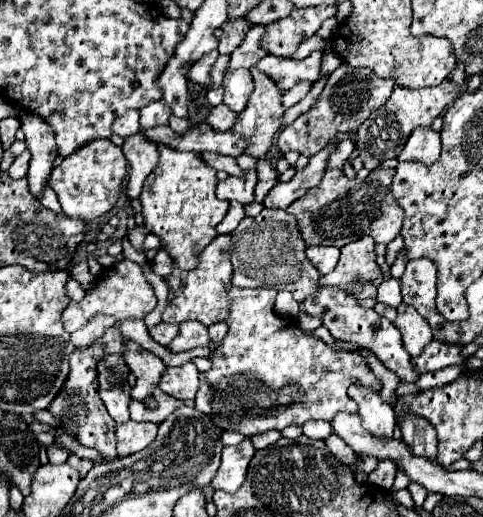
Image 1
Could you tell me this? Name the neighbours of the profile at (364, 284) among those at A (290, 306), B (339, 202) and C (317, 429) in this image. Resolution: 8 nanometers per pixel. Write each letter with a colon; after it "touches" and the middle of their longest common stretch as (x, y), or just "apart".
A: apart
B: touches (359, 238)
C: apart

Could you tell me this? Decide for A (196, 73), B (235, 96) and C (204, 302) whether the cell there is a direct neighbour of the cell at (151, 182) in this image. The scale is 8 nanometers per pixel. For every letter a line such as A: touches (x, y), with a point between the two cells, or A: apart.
A: apart
B: apart
C: touches (198, 257)

